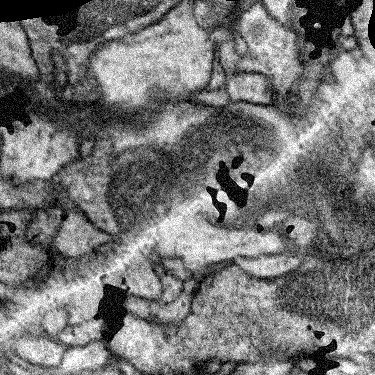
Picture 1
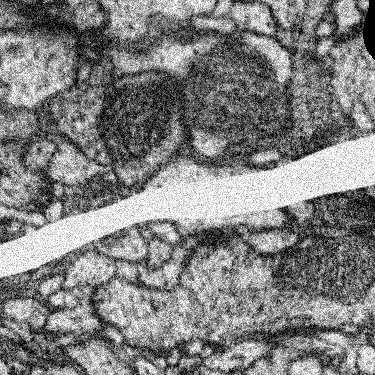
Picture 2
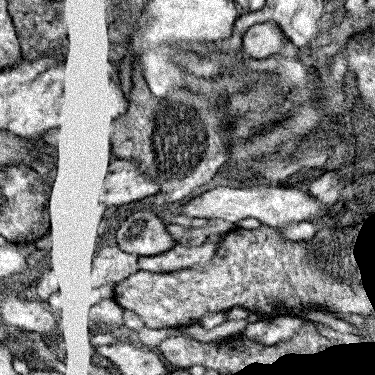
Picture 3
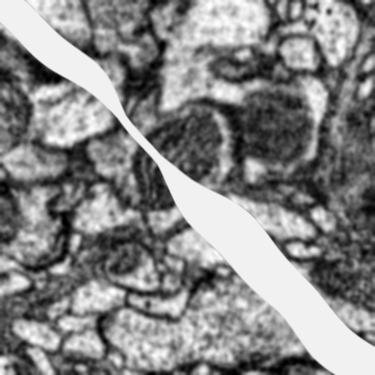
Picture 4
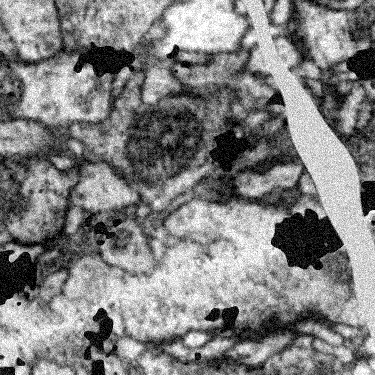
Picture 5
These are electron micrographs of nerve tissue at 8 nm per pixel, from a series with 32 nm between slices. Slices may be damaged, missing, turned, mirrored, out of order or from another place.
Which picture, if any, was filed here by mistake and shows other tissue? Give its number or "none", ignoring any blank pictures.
none

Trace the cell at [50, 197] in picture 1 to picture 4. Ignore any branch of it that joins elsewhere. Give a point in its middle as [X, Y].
[25, 162]

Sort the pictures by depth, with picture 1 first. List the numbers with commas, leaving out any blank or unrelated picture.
1, 2, 4, 3, 5

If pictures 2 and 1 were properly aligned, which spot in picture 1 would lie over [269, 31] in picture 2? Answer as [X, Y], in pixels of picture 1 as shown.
[264, 100]

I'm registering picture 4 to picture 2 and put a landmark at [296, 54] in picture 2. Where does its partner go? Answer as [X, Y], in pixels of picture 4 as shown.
[341, 92]

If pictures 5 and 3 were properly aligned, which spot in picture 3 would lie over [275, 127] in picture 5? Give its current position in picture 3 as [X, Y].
[288, 109]

